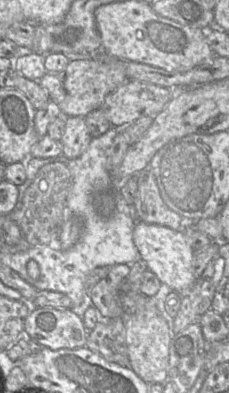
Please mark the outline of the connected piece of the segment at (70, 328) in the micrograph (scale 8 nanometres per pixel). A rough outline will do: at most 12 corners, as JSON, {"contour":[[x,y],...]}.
{"contour":[[32,308],[24,335],[51,350],[85,347],[72,310]]}

